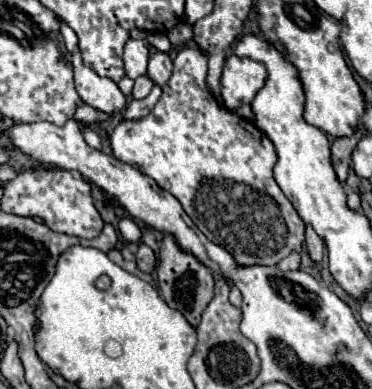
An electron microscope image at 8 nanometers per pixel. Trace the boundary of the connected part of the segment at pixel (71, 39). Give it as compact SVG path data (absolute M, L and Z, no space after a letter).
M62 22L60 25L60 33L62 34L66 49L70 53L73 53L79 50L78 38L74 33L74 31L65 22Z

